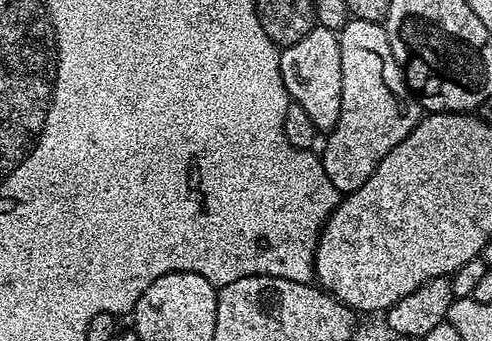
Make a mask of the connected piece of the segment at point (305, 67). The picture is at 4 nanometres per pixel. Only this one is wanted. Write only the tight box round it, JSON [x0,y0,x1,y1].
[279,26,343,133]

